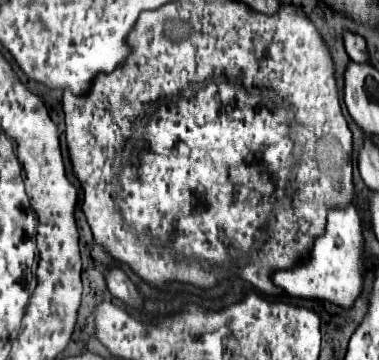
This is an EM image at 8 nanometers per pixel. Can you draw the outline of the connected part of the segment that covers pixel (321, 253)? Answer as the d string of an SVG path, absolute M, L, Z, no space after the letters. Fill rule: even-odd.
M352 205L330 207L326 229L312 243L312 249L290 269L280 269L270 275L270 281L286 295L304 299L324 299L342 307L352 307L362 291L362 227L360 217Z

